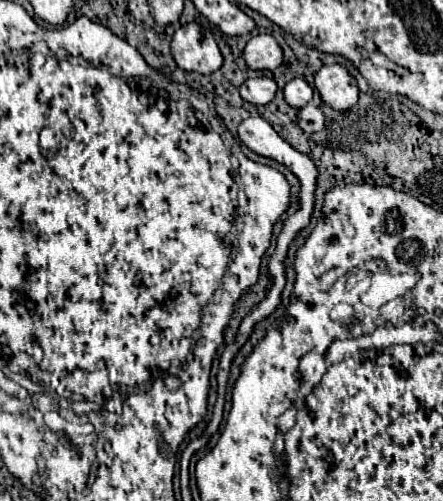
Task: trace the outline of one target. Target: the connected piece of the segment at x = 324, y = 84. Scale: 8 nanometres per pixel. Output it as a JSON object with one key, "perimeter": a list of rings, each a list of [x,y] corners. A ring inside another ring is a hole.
{"perimeter":[[[342,64],[322,66],[314,76],[314,84],[322,100],[334,110],[348,110],[358,102],[358,84]]]}

